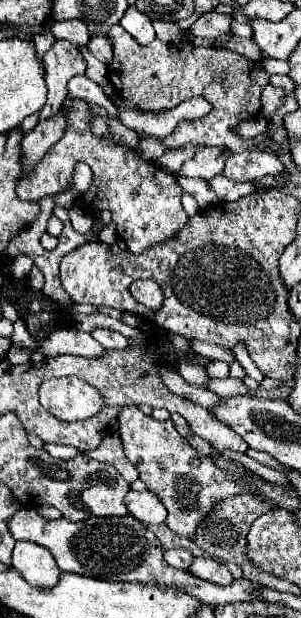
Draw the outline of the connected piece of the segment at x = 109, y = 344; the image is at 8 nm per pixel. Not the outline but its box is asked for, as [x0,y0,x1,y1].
[91,328,131,350]

